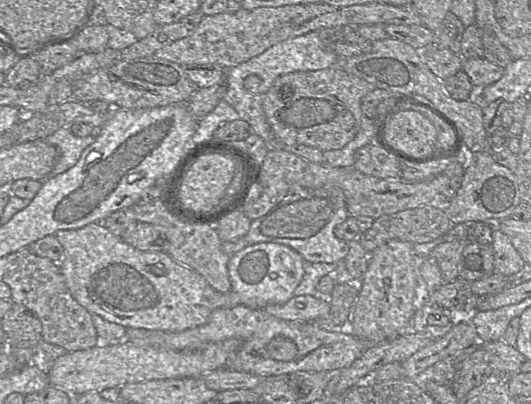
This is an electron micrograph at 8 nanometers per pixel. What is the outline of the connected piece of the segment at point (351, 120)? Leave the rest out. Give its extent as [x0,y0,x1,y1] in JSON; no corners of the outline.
[262,67,373,152]

